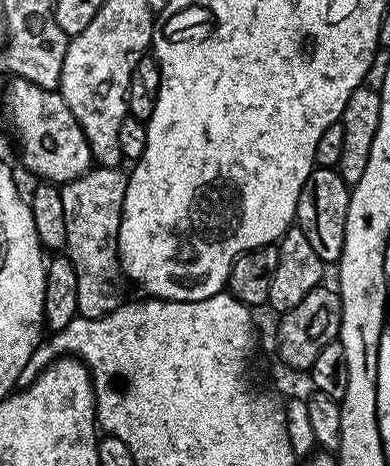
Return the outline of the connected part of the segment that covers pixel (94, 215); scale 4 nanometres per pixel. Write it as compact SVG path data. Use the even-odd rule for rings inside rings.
M100 167L84 172L79 179L61 184L66 226L65 254L76 269L76 305L83 319L112 313L124 302L124 276L118 256L118 234L126 192L125 174L118 167Z

